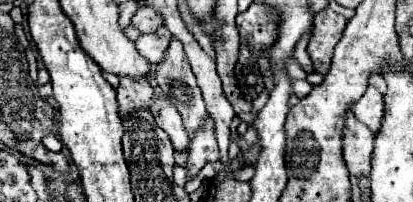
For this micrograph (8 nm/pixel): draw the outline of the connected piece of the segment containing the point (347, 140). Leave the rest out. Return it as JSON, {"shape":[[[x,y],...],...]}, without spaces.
{"shape":[[[347,109],[345,113],[345,127],[343,127],[343,157],[351,175],[369,175],[371,159],[374,149],[372,131],[361,121],[355,119],[353,111]]]}

